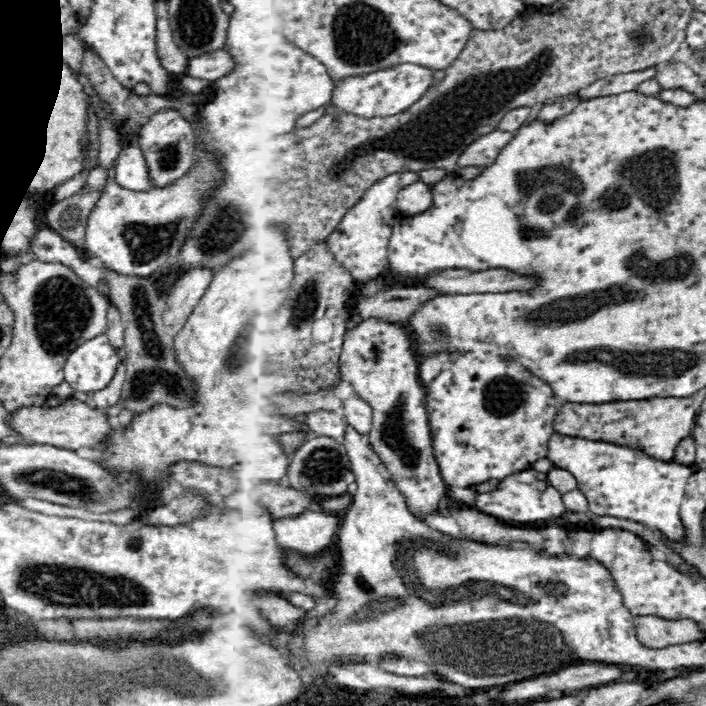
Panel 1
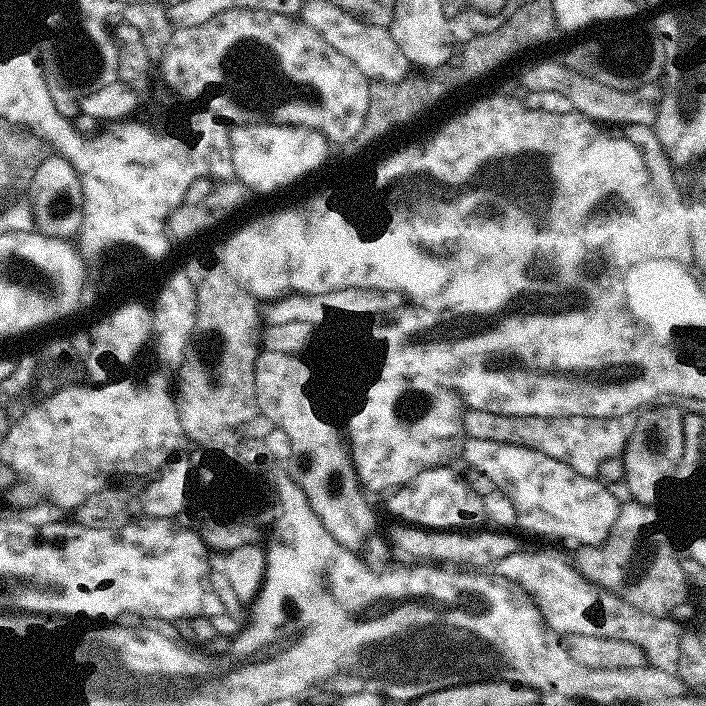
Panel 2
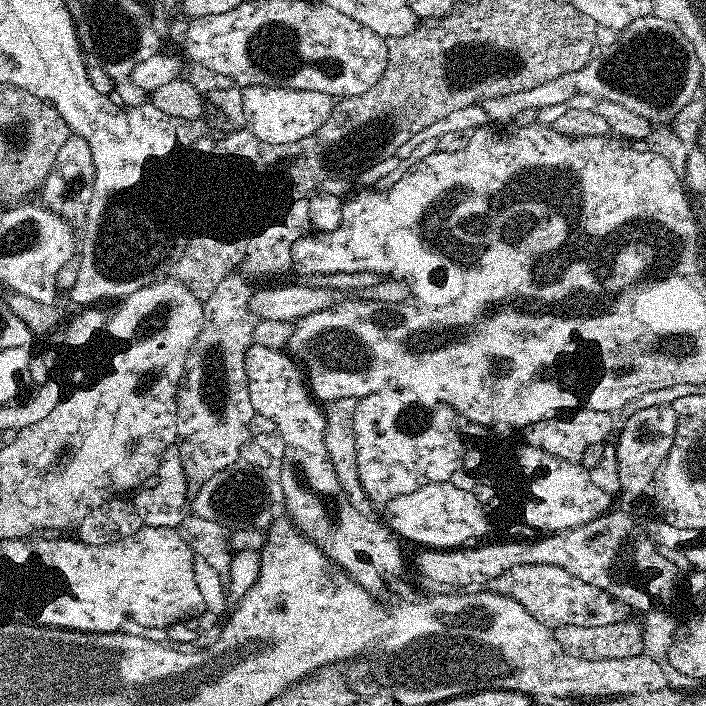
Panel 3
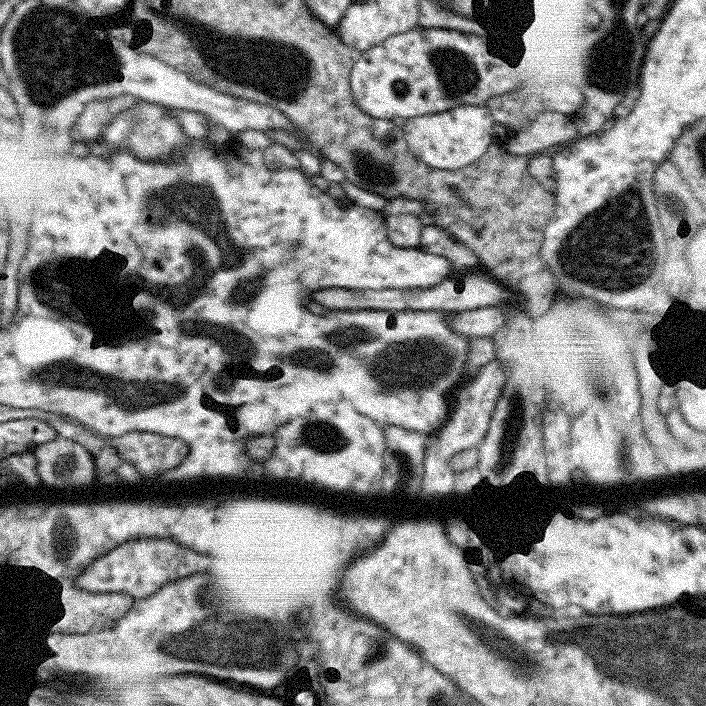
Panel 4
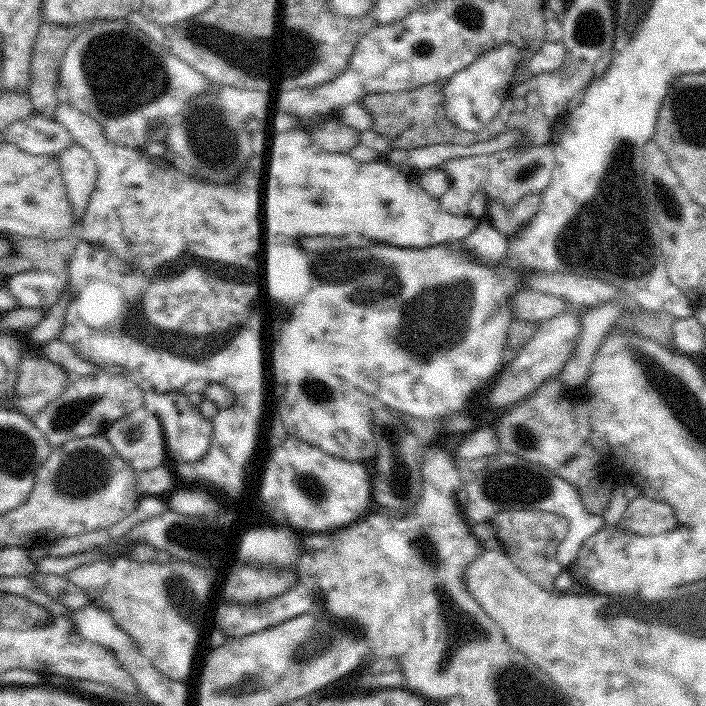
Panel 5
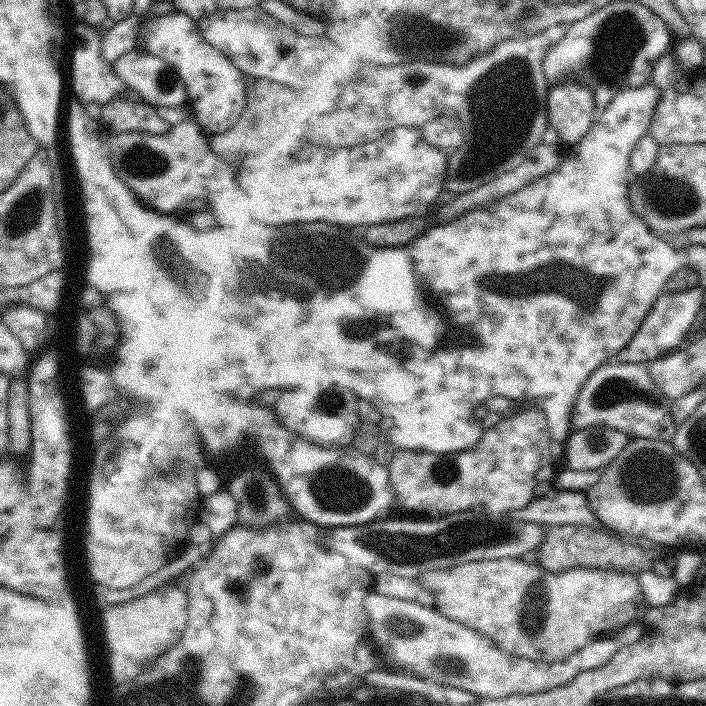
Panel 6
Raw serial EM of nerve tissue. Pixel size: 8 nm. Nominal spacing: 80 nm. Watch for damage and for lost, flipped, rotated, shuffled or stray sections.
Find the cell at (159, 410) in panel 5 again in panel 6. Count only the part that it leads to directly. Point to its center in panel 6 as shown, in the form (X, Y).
(500, 471)

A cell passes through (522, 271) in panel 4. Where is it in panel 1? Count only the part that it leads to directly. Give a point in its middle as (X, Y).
(617, 24)

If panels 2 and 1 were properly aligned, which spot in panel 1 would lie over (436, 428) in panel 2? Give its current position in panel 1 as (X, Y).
(519, 424)

